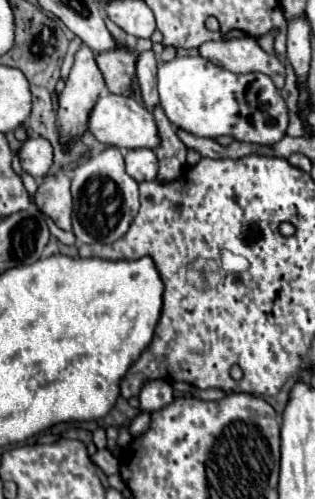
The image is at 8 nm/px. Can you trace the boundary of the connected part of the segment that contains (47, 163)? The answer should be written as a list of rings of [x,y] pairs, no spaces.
[[[29,137],[19,149],[19,157],[23,171],[35,179],[41,179],[53,163],[53,147],[47,139]]]

